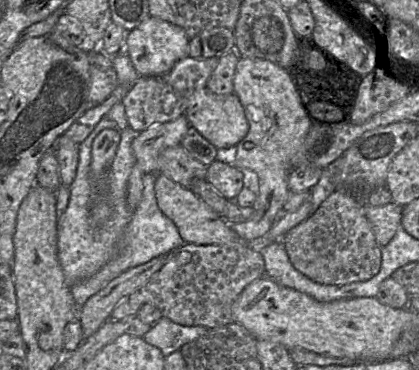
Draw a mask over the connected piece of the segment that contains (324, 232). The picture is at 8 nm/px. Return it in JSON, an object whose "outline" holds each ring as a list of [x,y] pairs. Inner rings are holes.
{"outline":[[[335,189],[306,220],[291,228],[281,241],[294,268],[317,283],[344,285],[365,281],[375,276],[381,266],[381,247],[366,217],[365,205],[344,189]]]}

